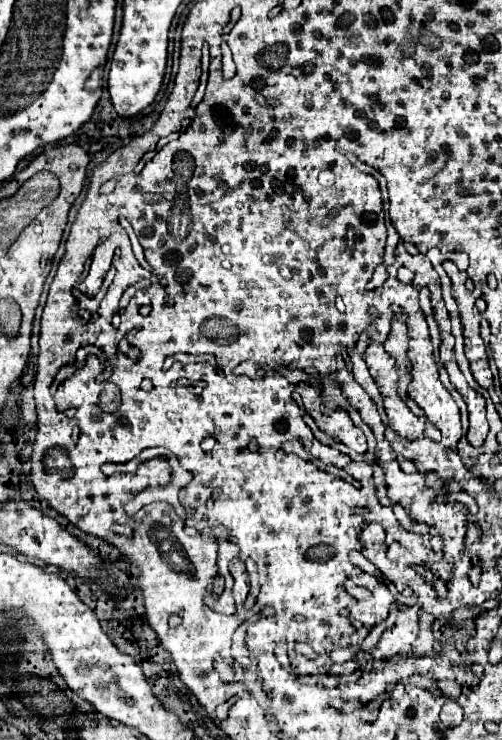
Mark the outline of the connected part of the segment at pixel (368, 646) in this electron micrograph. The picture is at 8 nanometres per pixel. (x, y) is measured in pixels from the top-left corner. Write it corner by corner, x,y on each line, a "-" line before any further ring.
389,614
388,618
375,625
369,632
368,636
364,640
361,649
365,652
371,653
372,649
379,641
381,634
393,627
398,614

